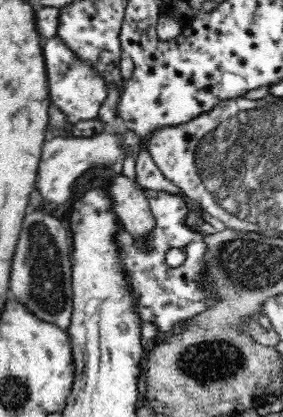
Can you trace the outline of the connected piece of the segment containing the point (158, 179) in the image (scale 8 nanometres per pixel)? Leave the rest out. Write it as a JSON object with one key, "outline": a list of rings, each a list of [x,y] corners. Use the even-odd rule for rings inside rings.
{"outline":[[[142,146],[137,153],[135,159],[136,185],[147,190],[165,191],[172,195],[186,197],[182,189],[176,187],[174,182],[166,178],[162,171],[156,166],[154,158],[150,156],[150,152],[146,150],[146,146]]]}

